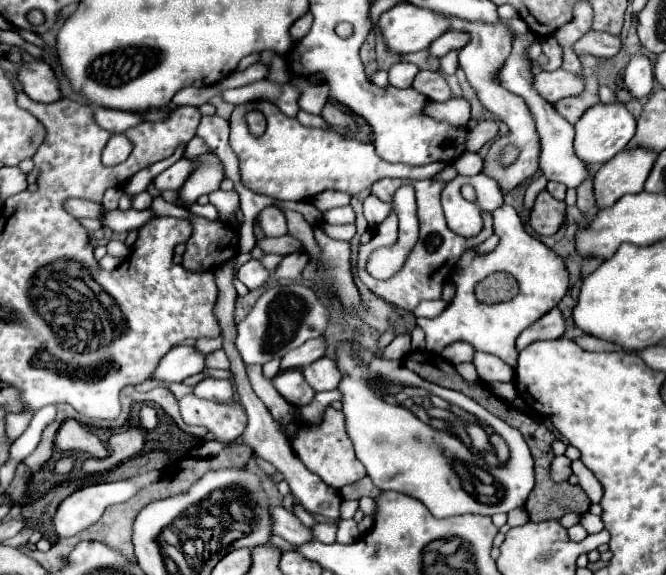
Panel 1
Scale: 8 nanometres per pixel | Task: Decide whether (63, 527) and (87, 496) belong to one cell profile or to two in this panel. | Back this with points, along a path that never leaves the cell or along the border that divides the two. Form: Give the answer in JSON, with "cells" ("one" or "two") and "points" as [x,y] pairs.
{"cells":"one","points":[[75,512]]}

